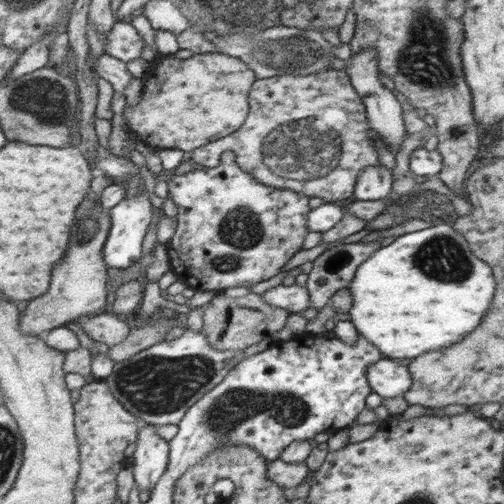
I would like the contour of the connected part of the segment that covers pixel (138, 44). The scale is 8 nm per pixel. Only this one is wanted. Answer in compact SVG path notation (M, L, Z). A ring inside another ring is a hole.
M118 21L108 32L108 42L104 52L128 64L132 60L142 58L143 38L138 34L134 25Z

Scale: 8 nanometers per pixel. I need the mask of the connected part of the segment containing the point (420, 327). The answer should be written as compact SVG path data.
M440 224L404 234L388 246L376 249L358 265L347 288L352 294L350 322L359 334L386 357L415 359L430 350L458 342L472 332L486 315L490 300L494 298L496 281L490 265L470 250L468 241L448 224Z

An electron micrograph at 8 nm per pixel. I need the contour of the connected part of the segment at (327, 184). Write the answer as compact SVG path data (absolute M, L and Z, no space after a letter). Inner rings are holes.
M324 69L324 71L318 71L316 73L308 75L282 75L273 76L265 79L256 79L252 84L249 93L249 114L242 124L241 128L238 128L235 132L232 132L228 137L215 140L214 142L205 144L200 148L196 148L192 151L191 162L194 164L204 165L205 168L217 168L222 164L223 156L226 152L232 152L235 157L233 162L243 171L250 176L254 177L254 180L266 184L266 186L271 186L274 188L284 188L286 190L291 190L298 192L298 194L303 194L309 198L316 197L322 198L326 203L333 203L335 200L344 200L344 198L350 198L354 194L354 186L358 176L367 167L380 167L380 158L374 146L370 143L370 132L371 127L367 121L366 107L363 104L362 98L355 92L354 88L351 86L351 80L347 75L346 71L335 70L335 69Z

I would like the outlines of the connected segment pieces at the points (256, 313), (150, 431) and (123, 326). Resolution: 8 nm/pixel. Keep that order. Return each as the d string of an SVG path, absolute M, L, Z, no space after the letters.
M248 293L242 297L229 297L227 294L216 294L211 303L204 307L202 334L218 350L244 350L256 340L267 335L272 336L286 324L290 313L284 308L266 304L259 294Z
M140 423L136 449L133 453L134 483L139 491L152 490L167 469L169 442L156 431L158 426Z
M109 310L100 314L84 315L76 321L92 340L104 342L108 346L122 342L130 333L128 324L118 319L116 314L111 314Z

